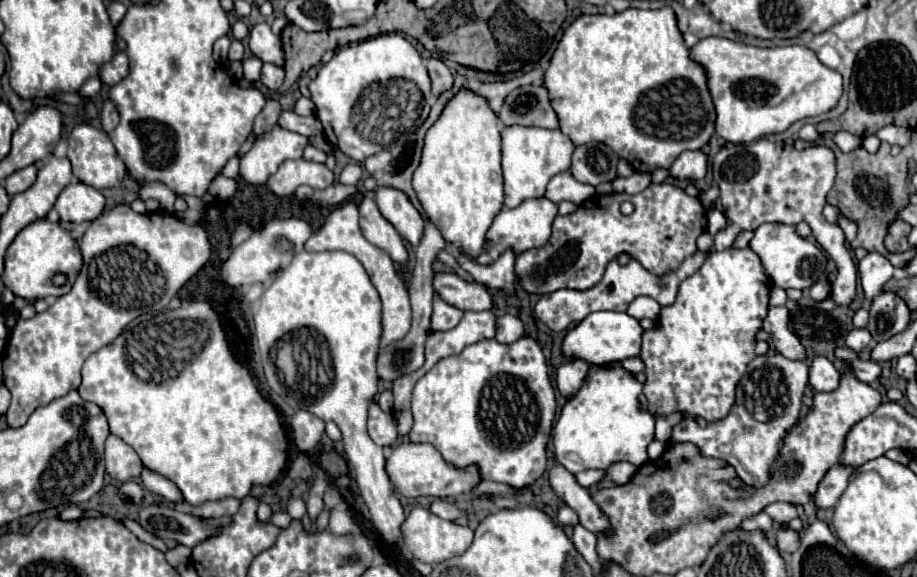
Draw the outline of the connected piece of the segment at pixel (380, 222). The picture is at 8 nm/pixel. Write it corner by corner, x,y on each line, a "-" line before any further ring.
363,198
361,200
359,216
365,220
365,222
359,222
359,228
361,228
363,236
371,244
375,244
377,248
385,250
391,256
393,262
405,266
407,264
407,250
403,246
403,240
397,234
397,230
393,228
393,224
383,218
383,214
379,212
373,198

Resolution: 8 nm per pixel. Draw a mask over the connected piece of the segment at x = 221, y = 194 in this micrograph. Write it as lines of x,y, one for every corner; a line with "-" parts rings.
217,176
211,186
209,186
209,192
213,194
213,198
217,200
229,200
233,194
235,194
235,180
231,178
223,178
223,176

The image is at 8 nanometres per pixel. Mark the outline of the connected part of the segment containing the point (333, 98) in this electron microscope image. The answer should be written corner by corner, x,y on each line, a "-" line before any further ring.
397,32
379,34
337,50
331,62
319,68
309,92
325,138
357,162
411,136
427,118
431,106
427,68
415,46

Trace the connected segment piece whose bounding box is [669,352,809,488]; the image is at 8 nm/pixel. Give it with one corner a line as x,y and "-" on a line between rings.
779,352
757,356
747,366
737,388
735,404
725,420
707,426
699,426
693,420
681,420
673,428
669,442
693,442
703,458
721,458
729,462
747,486
767,486
783,440
799,420
807,382
809,368
805,362
787,360

